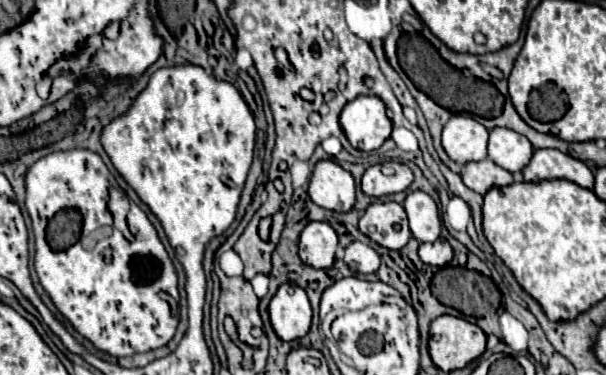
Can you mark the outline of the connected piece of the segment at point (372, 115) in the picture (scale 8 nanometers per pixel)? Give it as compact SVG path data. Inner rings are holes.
M358 96L340 114L340 124L350 144L358 150L376 150L392 134L392 122L378 96Z

